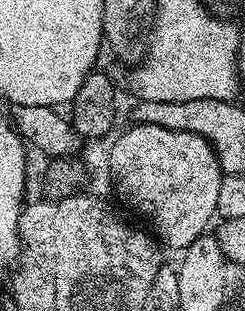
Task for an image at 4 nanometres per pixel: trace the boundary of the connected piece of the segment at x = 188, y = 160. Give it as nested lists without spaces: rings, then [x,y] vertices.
[[[135,123],[128,131],[117,135],[114,136],[116,139],[111,147],[111,156],[107,159],[116,193],[127,199],[128,205],[141,218],[151,222],[150,230],[164,248],[182,249],[197,241],[197,237],[212,226],[211,218],[216,218],[217,193],[221,190],[224,177],[222,169],[219,168],[219,158],[215,156],[210,141],[197,133],[177,133],[173,129],[165,129],[152,123]]]

